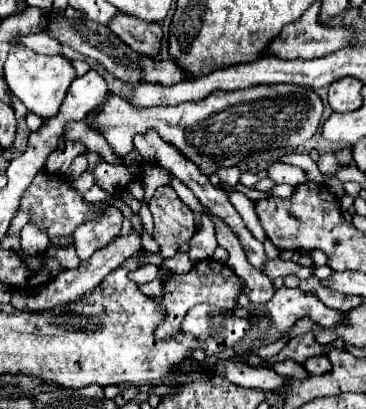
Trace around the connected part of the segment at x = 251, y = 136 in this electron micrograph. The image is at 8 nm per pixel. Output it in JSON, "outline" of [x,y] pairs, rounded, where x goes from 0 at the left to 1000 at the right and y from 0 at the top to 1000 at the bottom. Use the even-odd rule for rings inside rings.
{"outline":[[[743,205],[743,210],[683,210],[667,220],[645,225],[579,225],[574,235],[541,244],[541,249],[508,249],[486,254],[475,264],[366,264],[355,249],[333,244],[322,230],[306,230],[284,264],[273,269],[262,303],[273,308],[273,328],[301,347],[311,372],[328,386],[344,386],[344,377],[366,362],[361,337],[377,323],[399,323],[399,313],[421,313],[448,342],[464,342],[486,367],[497,367],[563,430],[585,425],[596,411],[612,406],[645,406],[672,372],[710,372],[727,367],[738,352],[776,352],[781,367],[809,367],[825,357],[836,342],[847,342],[863,318],[874,313],[874,289],[880,289],[880,244],[863,235],[852,215],[836,210],[803,210],[803,205]]]}

